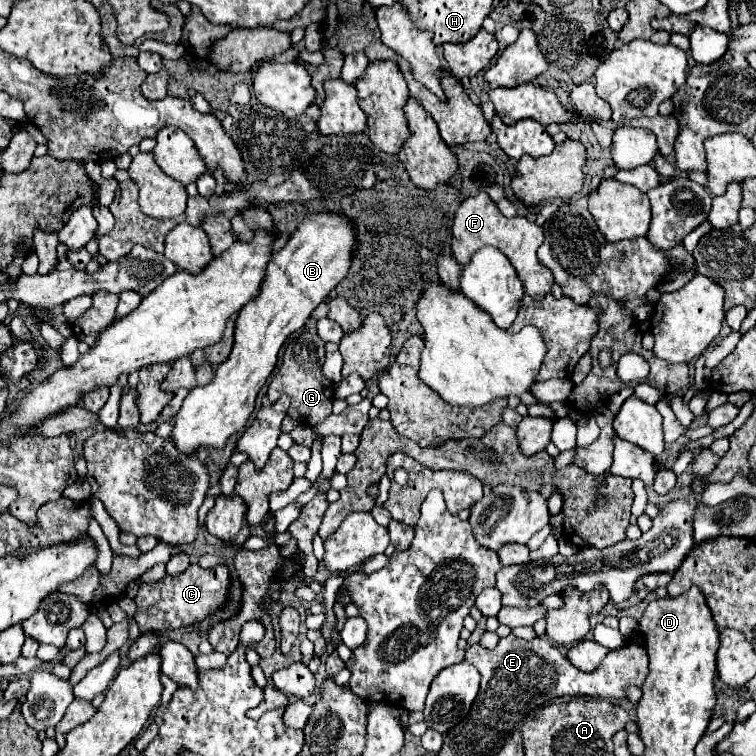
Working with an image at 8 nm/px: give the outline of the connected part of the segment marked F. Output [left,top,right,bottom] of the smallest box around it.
[452,192,554,300]

